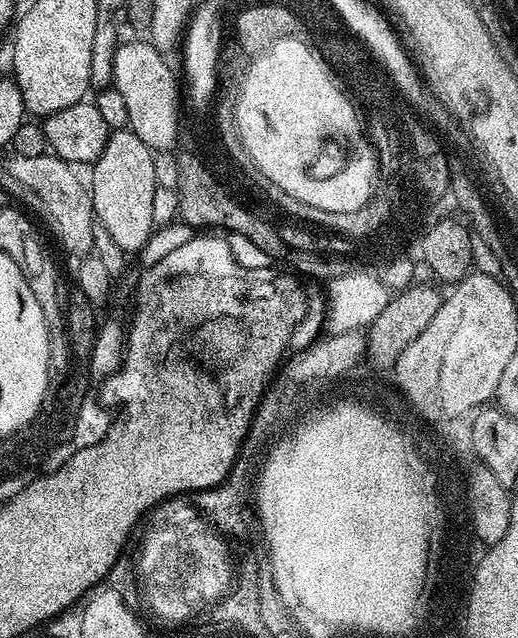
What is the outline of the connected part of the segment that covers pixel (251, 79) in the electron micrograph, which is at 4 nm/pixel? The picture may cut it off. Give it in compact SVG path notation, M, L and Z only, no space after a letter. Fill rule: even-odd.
M296 35L280 37L260 55L254 55L247 68L247 76L243 79L243 91L240 92L240 110L237 111L237 121L243 126L247 151L253 152L255 163L259 170L275 182L276 186L285 190L292 198L306 203L318 210L355 211L371 197L378 187L377 164L379 158L366 146L360 146L353 152L353 157L330 176L317 176L309 167L322 151L321 143L332 136L341 136L344 132L357 132L359 123L354 112L350 112L350 103L346 90L333 81L327 65L321 61L322 53L312 52Z

